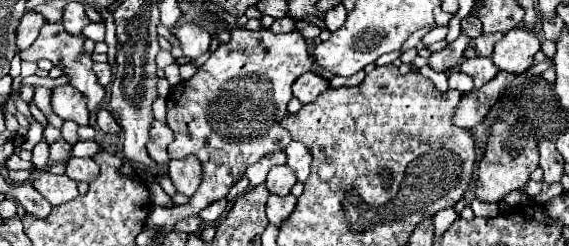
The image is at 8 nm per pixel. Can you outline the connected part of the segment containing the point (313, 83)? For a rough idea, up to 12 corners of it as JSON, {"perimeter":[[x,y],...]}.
{"perimeter":[[307,71],[293,83],[301,105],[329,89],[329,79]]}

